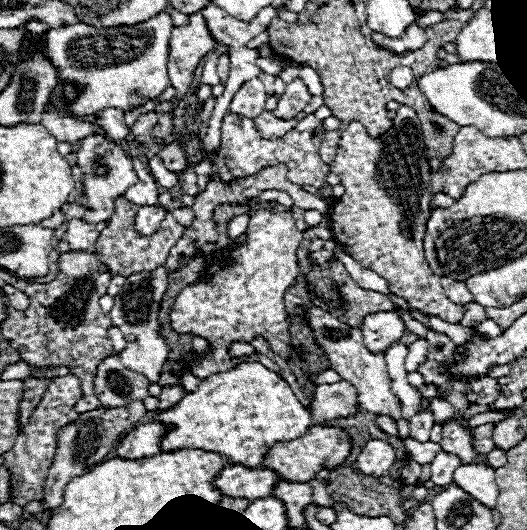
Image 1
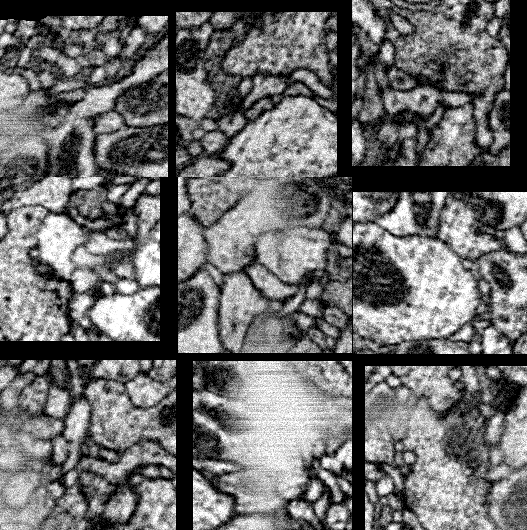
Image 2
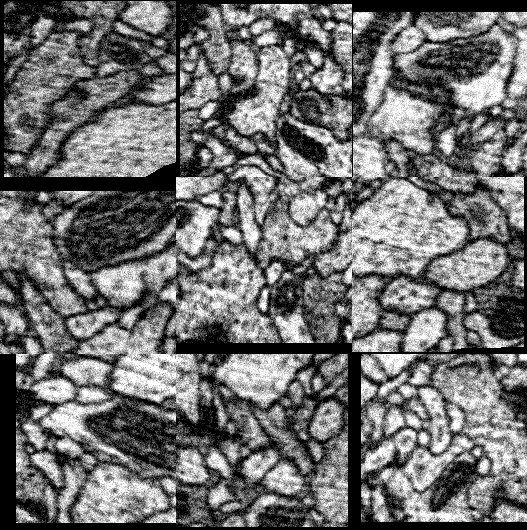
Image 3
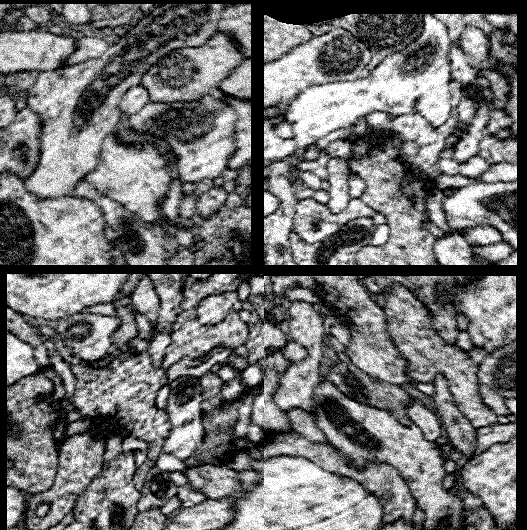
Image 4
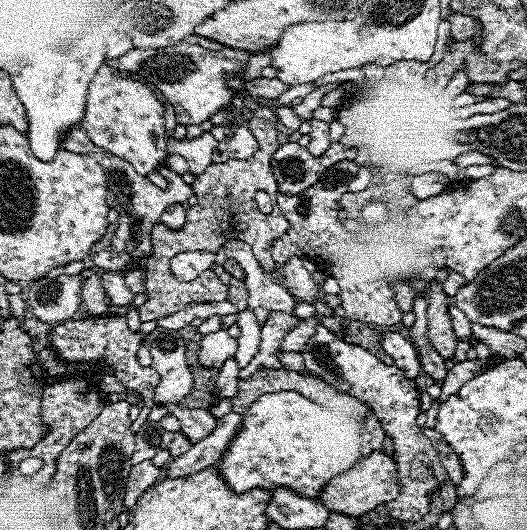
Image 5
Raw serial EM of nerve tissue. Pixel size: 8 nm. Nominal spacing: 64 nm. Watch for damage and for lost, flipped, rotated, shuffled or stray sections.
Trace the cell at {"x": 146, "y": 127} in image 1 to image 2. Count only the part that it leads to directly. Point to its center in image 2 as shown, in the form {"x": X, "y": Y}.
{"x": 8, "y": 400}

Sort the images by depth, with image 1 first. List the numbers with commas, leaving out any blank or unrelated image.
1, 2, 3, 4, 5

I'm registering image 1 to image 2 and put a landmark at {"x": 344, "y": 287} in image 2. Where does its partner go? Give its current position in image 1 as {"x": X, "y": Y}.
{"x": 298, "y": 28}

